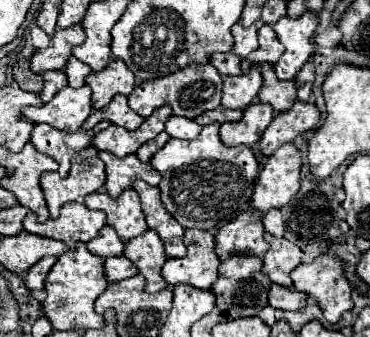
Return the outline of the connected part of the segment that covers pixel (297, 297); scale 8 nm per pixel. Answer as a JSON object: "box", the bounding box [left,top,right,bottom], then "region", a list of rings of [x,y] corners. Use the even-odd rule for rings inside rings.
{"box":[270,284,308,310],"region":[[[274,284],[270,288],[270,306],[274,308],[284,308],[284,310],[300,310],[306,306],[306,300],[308,300],[308,294],[304,292],[296,292],[294,288],[286,288],[286,286],[280,286],[280,284]]]}

